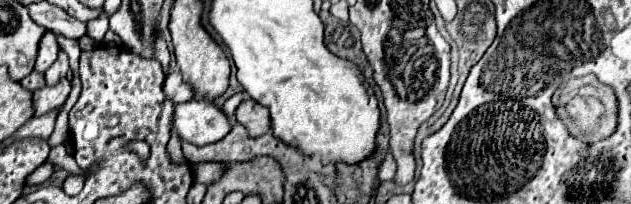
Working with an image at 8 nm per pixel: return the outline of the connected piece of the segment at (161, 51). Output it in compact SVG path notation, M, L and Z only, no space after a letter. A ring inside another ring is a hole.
M157 34L157 40L155 40L155 58L161 62L163 72L165 72L165 74L169 74L169 62L171 62L171 54L169 54L167 44L165 44L165 40L161 38L161 34Z

